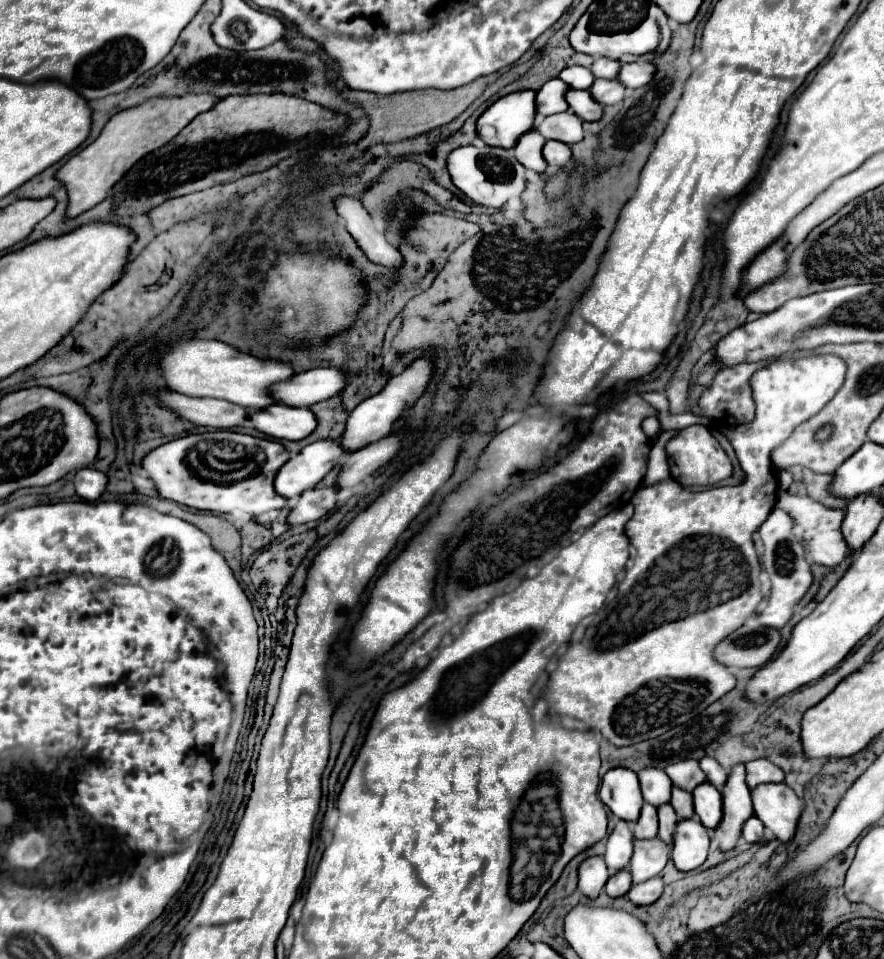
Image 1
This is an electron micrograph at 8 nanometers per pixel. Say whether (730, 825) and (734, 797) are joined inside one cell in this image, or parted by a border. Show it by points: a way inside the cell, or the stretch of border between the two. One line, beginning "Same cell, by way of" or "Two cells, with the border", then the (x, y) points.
Same cell, by way of (737, 812)

